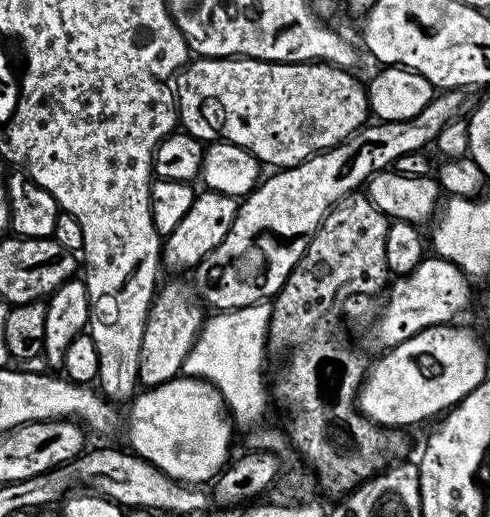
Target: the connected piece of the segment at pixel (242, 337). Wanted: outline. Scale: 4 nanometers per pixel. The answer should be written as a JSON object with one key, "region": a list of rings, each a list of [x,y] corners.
{"region":[[[259,302],[241,309],[210,314],[184,360],[180,374],[211,382],[220,391],[230,416],[241,427],[255,424],[265,413],[267,393],[263,383],[263,355],[268,346],[272,306]]]}

